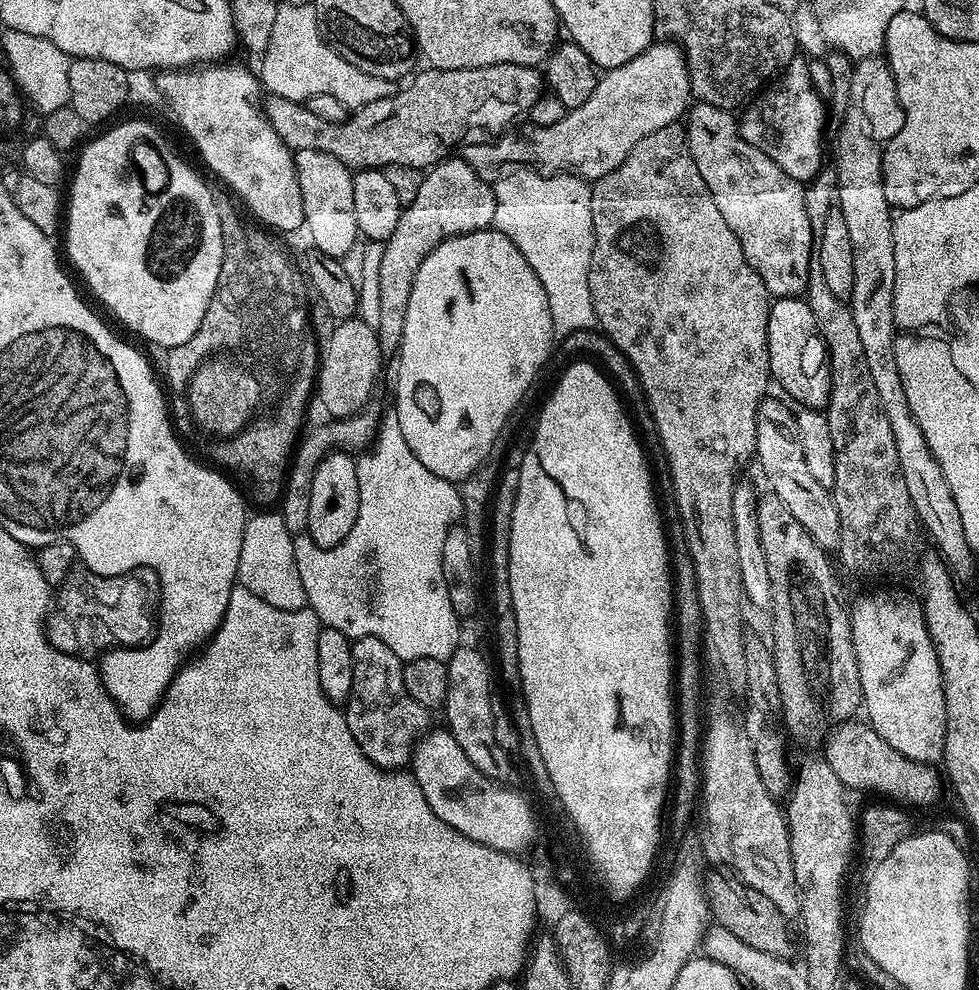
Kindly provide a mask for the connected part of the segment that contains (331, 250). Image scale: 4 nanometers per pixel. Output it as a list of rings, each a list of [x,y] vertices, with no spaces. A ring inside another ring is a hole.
[[[302,150],[295,153],[295,158],[298,186],[302,190],[302,202],[304,203],[306,233],[308,232],[309,238],[312,239],[313,249],[327,256],[341,258],[358,242],[356,219],[354,218],[353,169],[347,168],[342,162],[338,162],[338,158],[334,158],[322,150]]]

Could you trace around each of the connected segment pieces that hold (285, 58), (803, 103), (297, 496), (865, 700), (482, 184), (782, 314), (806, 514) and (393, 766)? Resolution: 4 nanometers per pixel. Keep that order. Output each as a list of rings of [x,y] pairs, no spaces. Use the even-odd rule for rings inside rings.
[[[308,2],[308,4],[281,3],[279,5],[278,15],[274,17],[274,31],[270,34],[270,46],[263,52],[261,60],[264,61],[261,62],[260,68],[258,67],[258,79],[263,91],[273,96],[306,102],[310,98],[314,98],[314,94],[330,94],[333,98],[338,98],[338,102],[345,104],[349,110],[355,110],[363,104],[378,102],[378,98],[392,96],[398,91],[397,81],[374,78],[370,74],[358,70],[358,66],[350,66],[350,62],[346,62],[346,58],[342,58],[342,54],[338,54],[328,45],[324,35],[320,32],[316,5],[312,2]]]
[[[796,55],[784,67],[784,71],[780,73],[775,83],[765,87],[748,107],[743,109],[744,117],[741,115],[738,120],[741,138],[750,142],[758,150],[762,150],[762,154],[766,154],[766,158],[770,158],[779,168],[786,170],[790,178],[807,182],[821,171],[820,107],[822,108],[822,101],[818,93],[812,89],[808,60],[803,55]]]
[[[372,410],[357,412],[355,416],[332,418],[321,428],[316,428],[308,437],[305,435],[299,441],[294,452],[294,459],[290,464],[290,471],[286,477],[284,494],[278,504],[280,517],[286,522],[286,530],[300,534],[308,526],[308,507],[310,506],[310,486],[314,478],[314,470],[320,465],[321,460],[333,450],[364,450],[371,445],[378,427],[378,416]],[[305,439],[305,440],[304,440]]]
[[[872,592],[850,608],[852,645],[858,662],[860,695],[863,711],[868,711],[867,723],[898,754],[919,764],[935,765],[943,761],[946,742],[946,698],[938,654],[924,621],[919,599],[911,600],[904,592]]]
[[[445,158],[424,172],[422,186],[414,202],[403,205],[394,234],[382,244],[382,262],[378,264],[378,298],[382,318],[377,332],[380,335],[380,350],[385,354],[395,353],[402,342],[406,326],[406,306],[410,306],[410,290],[418,274],[418,266],[444,240],[467,232],[482,232],[493,227],[496,209],[493,185],[482,179],[469,166],[467,159]]]
[[[782,296],[771,301],[768,310],[768,370],[771,379],[780,383],[785,397],[793,396],[808,410],[827,409],[830,394],[828,351],[807,299]]]
[[[765,398],[760,401],[758,418],[756,419],[756,455],[760,460],[760,468],[768,479],[771,495],[776,496],[802,522],[802,526],[814,538],[814,542],[825,550],[836,550],[840,547],[840,523],[838,510],[832,501],[829,489],[824,488],[813,476],[806,466],[806,458],[802,458],[800,439],[796,437],[793,428],[794,416],[783,404],[785,401]]]
[[[367,636],[352,640],[354,686],[343,713],[350,726],[350,734],[354,734],[354,742],[358,742],[374,766],[385,772],[407,769],[420,737],[430,728],[429,709],[419,705],[407,693],[403,682],[404,665],[405,661],[400,660],[398,654],[394,654],[394,650],[390,650],[390,646],[378,638]]]

